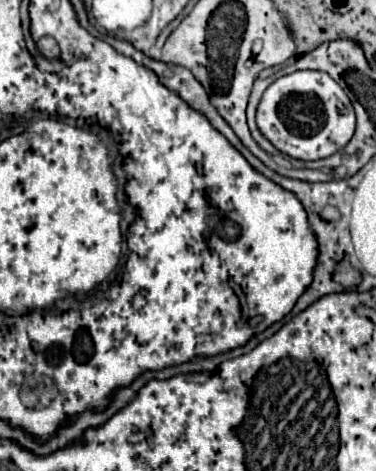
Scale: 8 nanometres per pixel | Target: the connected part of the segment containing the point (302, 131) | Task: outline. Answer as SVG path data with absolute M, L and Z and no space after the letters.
M294 71L276 79L262 95L256 125L262 135L282 153L314 161L334 155L354 135L356 115L344 89L322 71Z

